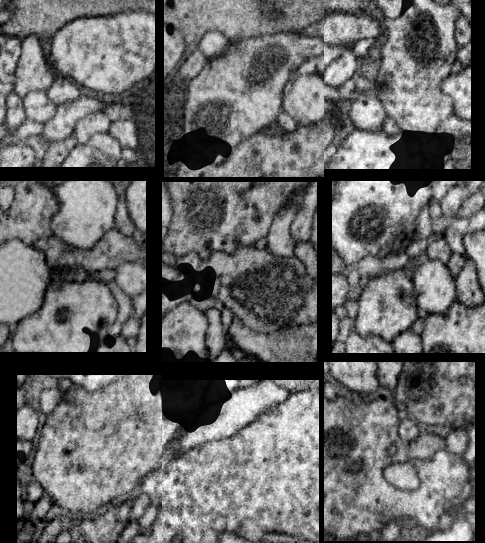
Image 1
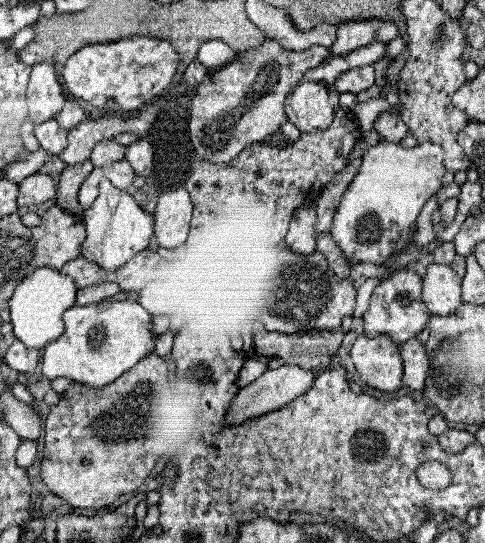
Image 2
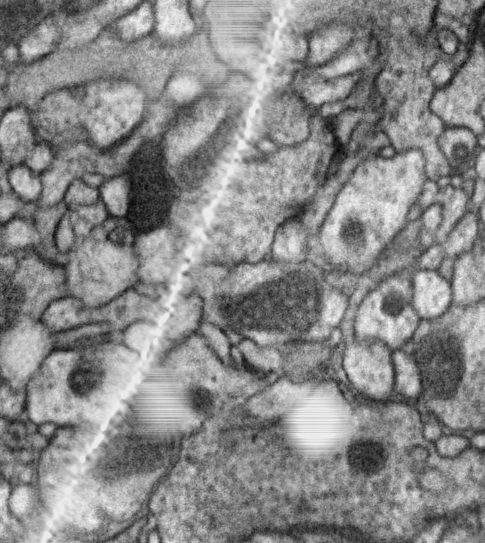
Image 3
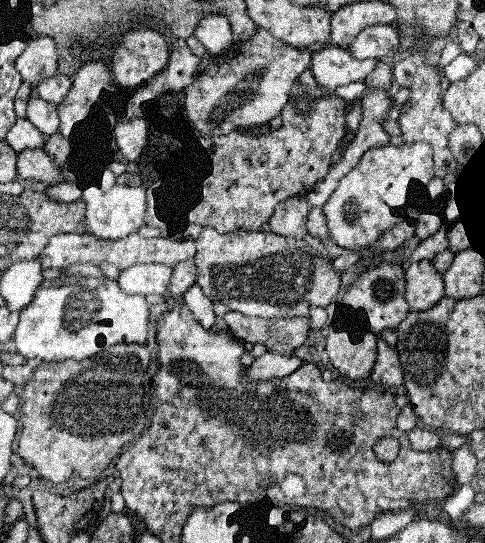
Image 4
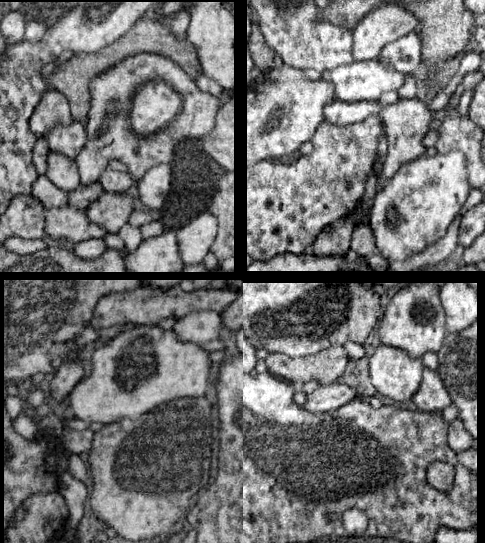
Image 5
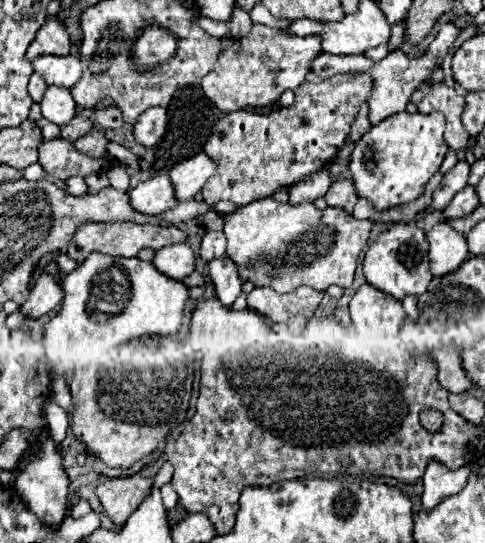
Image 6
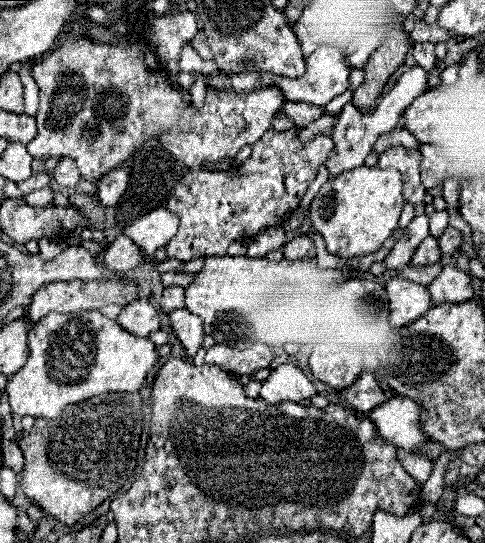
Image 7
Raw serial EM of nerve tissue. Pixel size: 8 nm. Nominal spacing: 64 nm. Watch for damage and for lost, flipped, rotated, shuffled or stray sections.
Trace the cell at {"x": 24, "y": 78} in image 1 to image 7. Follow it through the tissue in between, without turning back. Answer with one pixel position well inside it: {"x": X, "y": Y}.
{"x": 9, "y": 96}

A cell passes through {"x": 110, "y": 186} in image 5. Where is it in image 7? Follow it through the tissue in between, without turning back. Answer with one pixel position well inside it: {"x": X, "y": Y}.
{"x": 67, "y": 175}

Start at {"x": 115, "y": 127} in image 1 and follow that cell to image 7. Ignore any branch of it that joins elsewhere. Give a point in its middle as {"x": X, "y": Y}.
{"x": 110, "y": 189}

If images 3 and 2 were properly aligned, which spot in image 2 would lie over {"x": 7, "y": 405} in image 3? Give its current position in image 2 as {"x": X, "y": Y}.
{"x": 21, "y": 357}

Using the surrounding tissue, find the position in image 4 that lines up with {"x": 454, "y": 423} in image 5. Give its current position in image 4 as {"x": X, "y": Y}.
{"x": 404, "y": 400}

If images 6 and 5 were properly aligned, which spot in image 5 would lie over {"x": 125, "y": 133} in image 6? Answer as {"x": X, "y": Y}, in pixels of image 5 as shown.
{"x": 134, "y": 194}

